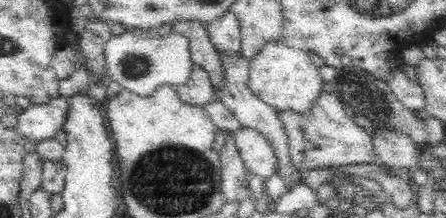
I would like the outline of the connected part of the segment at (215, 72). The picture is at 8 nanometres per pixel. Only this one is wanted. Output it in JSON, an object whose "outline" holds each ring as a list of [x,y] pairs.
{"outline":[[[175,19],[170,24],[175,31],[189,39],[191,60],[201,65],[209,73],[213,87],[217,90],[222,84],[223,69],[220,65],[215,45],[213,45],[207,24],[201,20]]]}

